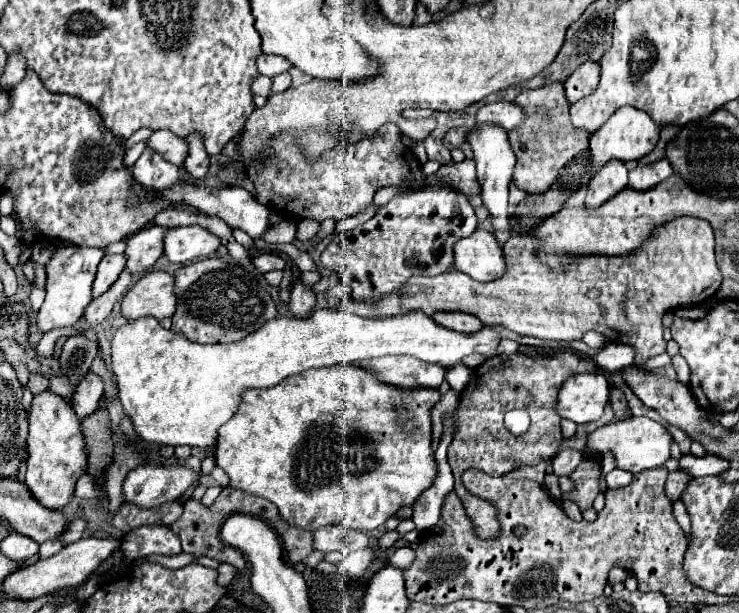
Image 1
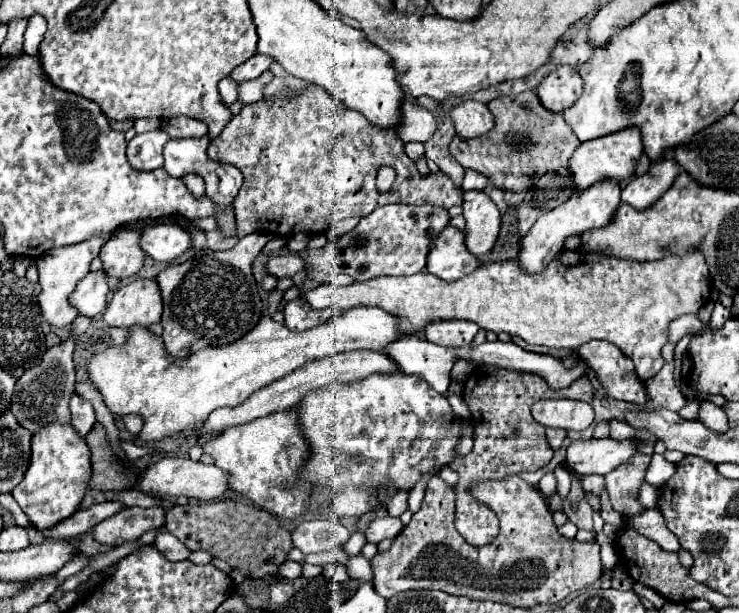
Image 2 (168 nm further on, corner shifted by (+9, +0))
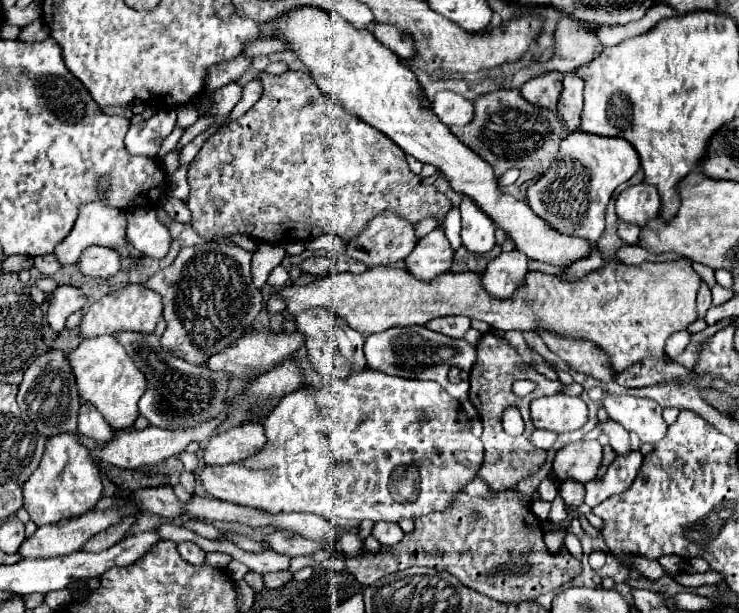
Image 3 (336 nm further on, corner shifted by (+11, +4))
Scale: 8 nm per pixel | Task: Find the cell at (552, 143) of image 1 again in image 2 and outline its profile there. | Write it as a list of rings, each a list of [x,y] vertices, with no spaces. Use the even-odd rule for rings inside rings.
[[[535,92],[499,96],[489,102],[489,110],[495,116],[495,128],[477,138],[455,136],[449,150],[461,166],[481,172],[505,192],[523,192],[533,186],[535,176],[567,166],[567,160],[581,144],[579,140],[575,140],[575,134],[565,124],[563,116],[543,108]],[[525,140],[529,144],[523,144]]]

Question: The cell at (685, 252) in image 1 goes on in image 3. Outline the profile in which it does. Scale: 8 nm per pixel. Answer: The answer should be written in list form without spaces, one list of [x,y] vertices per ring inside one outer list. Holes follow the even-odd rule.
[[[687,258],[675,260],[675,262],[645,262],[639,266],[627,266],[627,264],[609,264],[601,270],[589,272],[585,278],[575,282],[563,282],[557,276],[541,274],[541,272],[529,272],[523,280],[523,284],[517,288],[517,292],[509,300],[495,300],[489,298],[489,294],[481,288],[481,274],[477,272],[461,272],[461,274],[441,274],[433,278],[431,282],[421,282],[413,278],[405,268],[369,268],[363,274],[351,274],[351,272],[337,272],[331,276],[325,276],[321,280],[315,280],[307,286],[285,286],[279,290],[281,298],[287,302],[287,312],[291,316],[299,316],[301,312],[309,308],[327,308],[333,312],[335,318],[345,320],[347,326],[353,330],[369,336],[375,332],[383,332],[393,326],[411,326],[411,324],[427,324],[433,318],[439,316],[453,316],[461,314],[467,318],[477,318],[487,322],[491,328],[499,332],[507,330],[551,330],[565,338],[575,340],[589,340],[597,348],[601,348],[609,356],[609,366],[615,372],[623,372],[625,368],[641,362],[643,358],[665,356],[665,340],[677,330],[685,330],[689,324],[693,324],[697,316],[695,308],[695,294],[699,290],[701,278],[691,268],[691,262]]]

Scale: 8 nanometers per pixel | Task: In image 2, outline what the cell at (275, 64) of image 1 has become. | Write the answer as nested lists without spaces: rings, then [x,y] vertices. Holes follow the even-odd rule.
[[[255,54],[251,56],[247,62],[243,62],[241,66],[237,66],[233,72],[231,72],[231,78],[237,80],[237,82],[245,82],[245,80],[253,80],[257,76],[261,76],[265,70],[269,70],[271,66],[271,58],[265,56],[265,54]]]

